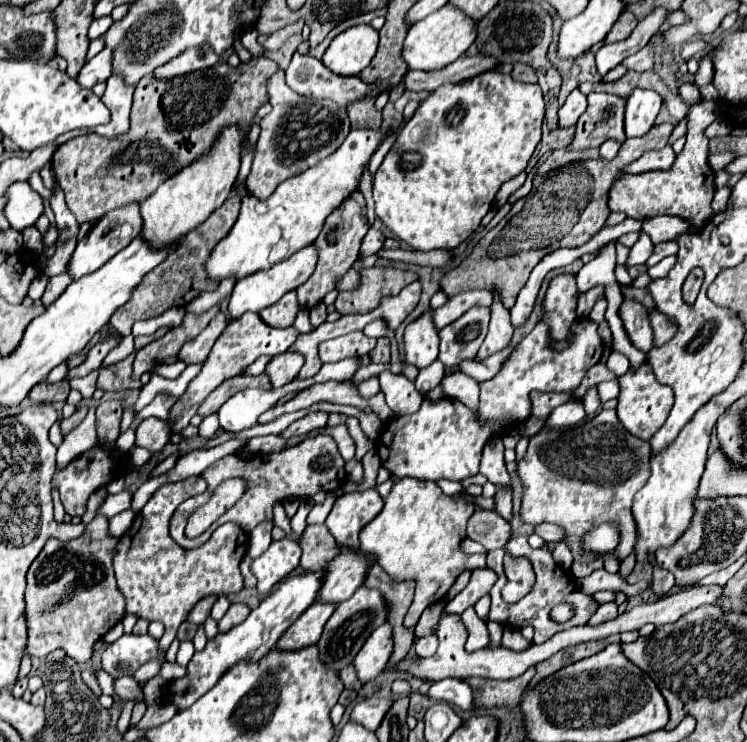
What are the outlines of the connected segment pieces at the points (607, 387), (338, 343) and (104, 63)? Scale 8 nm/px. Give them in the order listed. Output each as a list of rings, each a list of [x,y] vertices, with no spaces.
[[[611,380],[611,382],[601,382],[601,384],[597,386],[597,392],[599,392],[599,400],[601,400],[601,404],[603,404],[603,402],[607,402],[609,398],[617,398],[619,386],[617,386],[615,380]]]
[[[349,332],[341,338],[327,340],[319,348],[319,356],[323,362],[339,362],[349,356],[359,356],[359,354],[369,354],[375,348],[375,338],[365,336],[365,332]]]
[[[103,48],[95,58],[91,58],[77,74],[77,84],[81,88],[93,88],[97,82],[105,82],[111,76],[111,52]]]

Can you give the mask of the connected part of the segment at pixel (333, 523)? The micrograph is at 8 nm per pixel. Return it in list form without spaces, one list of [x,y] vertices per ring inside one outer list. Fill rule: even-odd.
[[[375,488],[363,492],[349,492],[335,500],[325,524],[335,536],[337,544],[359,548],[359,530],[369,524],[383,508],[383,498]]]

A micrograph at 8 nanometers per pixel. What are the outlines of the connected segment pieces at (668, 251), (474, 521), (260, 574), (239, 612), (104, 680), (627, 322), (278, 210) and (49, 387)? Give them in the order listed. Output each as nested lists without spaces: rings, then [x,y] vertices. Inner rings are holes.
[[[673,240],[655,245],[653,254],[650,256],[645,264],[646,267],[650,268],[651,266],[654,266],[659,261],[661,261],[663,258],[669,255],[676,254],[678,252],[678,249],[678,244]]]
[[[477,510],[467,522],[467,536],[485,546],[487,552],[503,548],[511,536],[511,526],[497,512]]]
[[[293,538],[273,540],[271,546],[251,564],[251,572],[257,578],[257,590],[261,594],[269,594],[277,582],[299,566],[299,560],[301,548]]]
[[[231,604],[227,614],[219,620],[219,632],[227,632],[229,628],[241,624],[249,616],[249,606],[247,604]]]
[[[95,670],[93,674],[95,674],[95,678],[97,678],[97,682],[99,682],[101,690],[103,690],[103,694],[111,694],[115,700],[119,700],[119,696],[115,696],[115,692],[113,692],[113,678],[109,674],[105,674],[103,670]]]
[[[623,300],[621,318],[631,342],[647,354],[653,348],[653,328],[645,316],[645,308],[639,302]]]
[[[351,130],[337,152],[321,160],[317,166],[305,170],[303,174],[281,182],[269,200],[261,202],[253,196],[245,196],[241,214],[231,232],[221,242],[217,242],[217,246],[205,260],[203,268],[207,272],[207,278],[215,282],[221,282],[225,278],[241,280],[243,276],[267,270],[279,260],[287,260],[291,254],[305,248],[307,244],[313,244],[323,228],[327,214],[337,204],[341,204],[343,198],[359,188],[361,172],[383,138],[383,130]]]
[[[55,382],[55,384],[37,384],[37,388],[33,388],[29,392],[29,398],[33,404],[53,404],[53,402],[65,402],[69,396],[69,382]]]

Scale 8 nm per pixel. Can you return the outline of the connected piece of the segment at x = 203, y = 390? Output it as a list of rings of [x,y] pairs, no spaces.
[[[247,312],[245,316],[231,320],[229,326],[223,330],[223,334],[217,338],[211,354],[207,356],[203,370],[191,380],[189,388],[185,390],[185,394],[181,394],[177,398],[177,402],[173,404],[173,408],[169,410],[169,422],[171,422],[171,434],[179,434],[185,426],[189,426],[189,420],[197,414],[199,406],[203,404],[203,400],[227,378],[233,378],[237,374],[243,372],[245,366],[249,366],[253,360],[257,360],[259,356],[267,354],[267,356],[275,356],[275,354],[283,354],[287,352],[289,344],[293,344],[293,340],[299,336],[299,332],[291,326],[291,328],[273,328],[269,324],[265,324],[261,320],[259,314]]]

